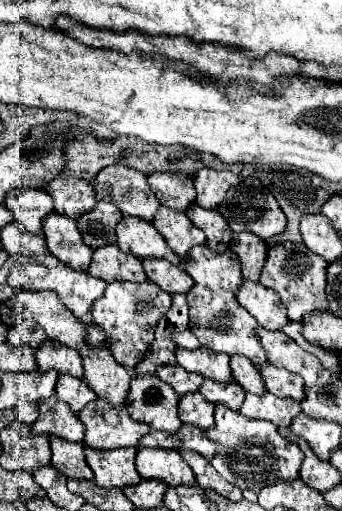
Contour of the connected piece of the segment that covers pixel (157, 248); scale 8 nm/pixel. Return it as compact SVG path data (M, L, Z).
M122 217L118 227L116 227L116 243L120 251L126 251L138 259L148 259L148 257L166 257L170 263L180 265L180 257L174 251L168 251L166 241L158 231L154 229L152 223L142 221L138 217Z

